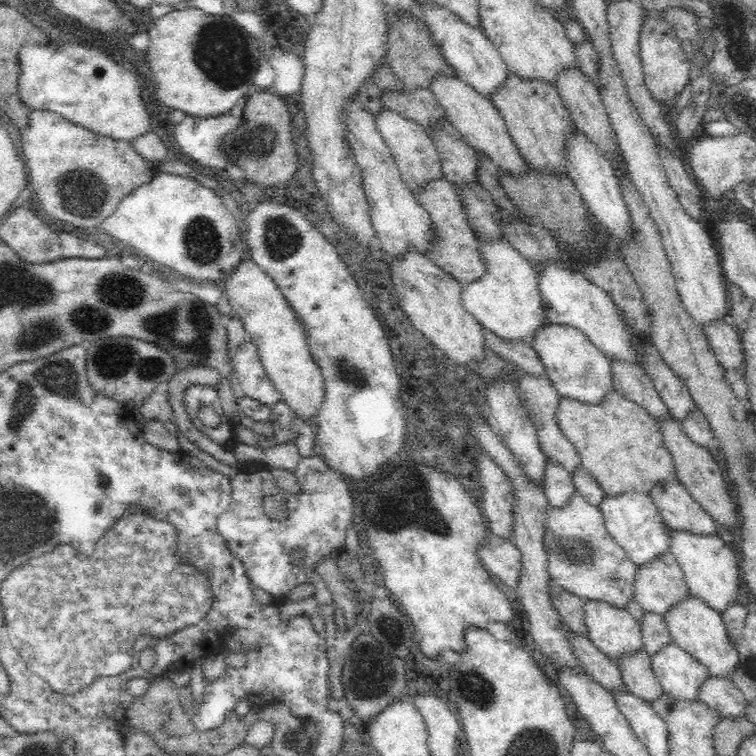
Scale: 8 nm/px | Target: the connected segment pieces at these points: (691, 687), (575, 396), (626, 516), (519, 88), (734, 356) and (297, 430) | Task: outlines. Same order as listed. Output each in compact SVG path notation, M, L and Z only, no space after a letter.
M676 642L662 646L652 656L652 670L662 684L662 690L678 700L698 700L698 688L708 680L710 670Z
M564 324L542 326L532 340L532 348L548 370L550 382L560 398L572 398L576 402L586 402L600 406L604 398L614 388L612 360L578 328Z
M628 490L624 494L616 496L604 496L600 502L600 512L604 516L606 530L612 534L612 538L626 550L628 558L634 560L638 566L652 562L658 554L670 554L670 536L668 532L672 530L662 514L658 512L656 504L652 502L650 494L638 492L638 490Z
M508 70L506 82L488 98L504 118L508 134L516 142L520 154L532 164L534 170L546 170L546 176L552 176L556 172L560 172L560 176L568 176L564 164L564 144L578 126L570 118L570 110L564 106L556 86L540 78L520 78Z
M714 320L704 326L704 334L708 338L710 350L716 354L720 366L724 370L744 370L746 356L740 332L734 328L730 320Z
M276 402L272 406L272 418L264 422L266 432L270 434L268 440L262 440L262 450L272 448L276 444L296 444L298 454L314 456L318 452L318 446L314 444L316 436L306 420L302 420L292 408L288 408L284 402Z

